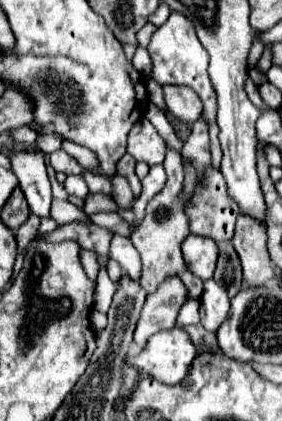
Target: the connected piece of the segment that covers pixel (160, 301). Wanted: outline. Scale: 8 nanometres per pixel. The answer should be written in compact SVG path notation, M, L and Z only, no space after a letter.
M177 276L165 278L153 294L147 294L147 302L141 310L141 318L135 330L135 344L145 348L149 336L175 326L177 314L187 300L187 288Z

